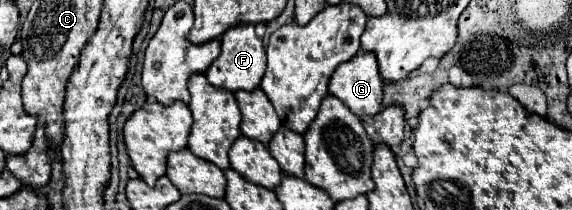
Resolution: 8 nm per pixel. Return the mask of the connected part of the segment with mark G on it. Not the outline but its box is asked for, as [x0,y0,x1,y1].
[328,52,382,118]

